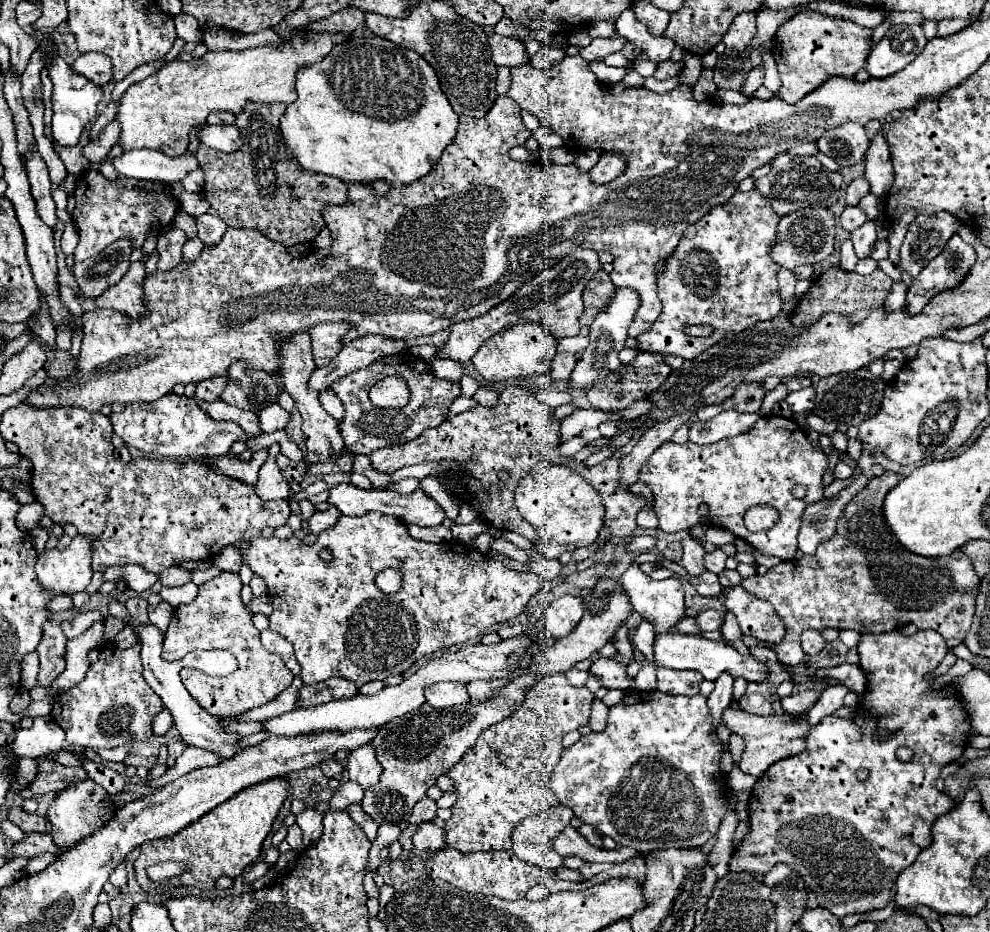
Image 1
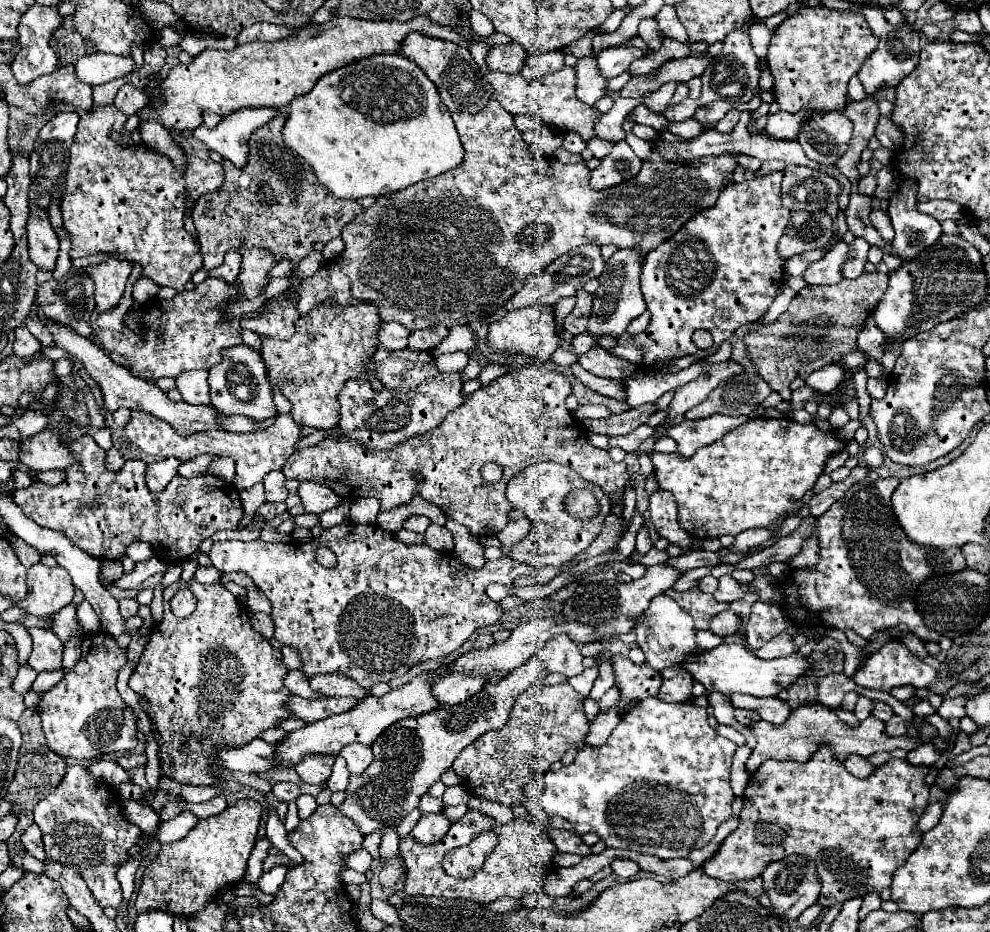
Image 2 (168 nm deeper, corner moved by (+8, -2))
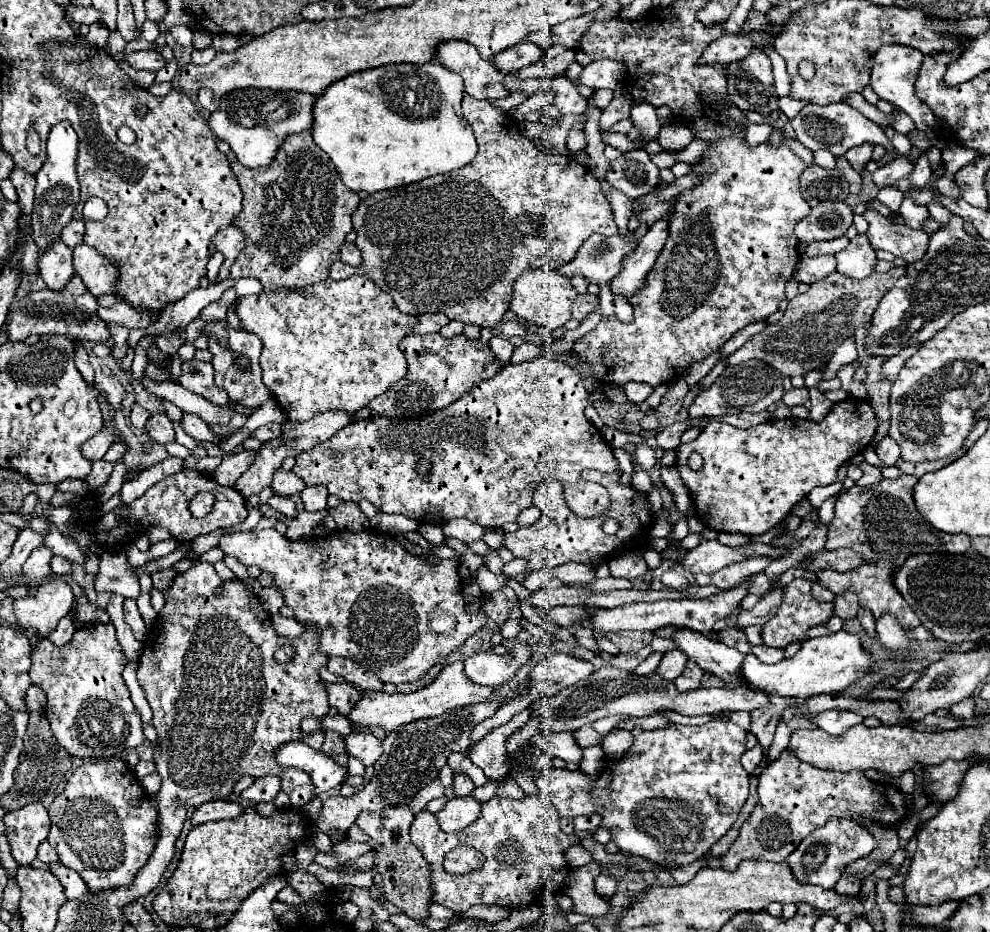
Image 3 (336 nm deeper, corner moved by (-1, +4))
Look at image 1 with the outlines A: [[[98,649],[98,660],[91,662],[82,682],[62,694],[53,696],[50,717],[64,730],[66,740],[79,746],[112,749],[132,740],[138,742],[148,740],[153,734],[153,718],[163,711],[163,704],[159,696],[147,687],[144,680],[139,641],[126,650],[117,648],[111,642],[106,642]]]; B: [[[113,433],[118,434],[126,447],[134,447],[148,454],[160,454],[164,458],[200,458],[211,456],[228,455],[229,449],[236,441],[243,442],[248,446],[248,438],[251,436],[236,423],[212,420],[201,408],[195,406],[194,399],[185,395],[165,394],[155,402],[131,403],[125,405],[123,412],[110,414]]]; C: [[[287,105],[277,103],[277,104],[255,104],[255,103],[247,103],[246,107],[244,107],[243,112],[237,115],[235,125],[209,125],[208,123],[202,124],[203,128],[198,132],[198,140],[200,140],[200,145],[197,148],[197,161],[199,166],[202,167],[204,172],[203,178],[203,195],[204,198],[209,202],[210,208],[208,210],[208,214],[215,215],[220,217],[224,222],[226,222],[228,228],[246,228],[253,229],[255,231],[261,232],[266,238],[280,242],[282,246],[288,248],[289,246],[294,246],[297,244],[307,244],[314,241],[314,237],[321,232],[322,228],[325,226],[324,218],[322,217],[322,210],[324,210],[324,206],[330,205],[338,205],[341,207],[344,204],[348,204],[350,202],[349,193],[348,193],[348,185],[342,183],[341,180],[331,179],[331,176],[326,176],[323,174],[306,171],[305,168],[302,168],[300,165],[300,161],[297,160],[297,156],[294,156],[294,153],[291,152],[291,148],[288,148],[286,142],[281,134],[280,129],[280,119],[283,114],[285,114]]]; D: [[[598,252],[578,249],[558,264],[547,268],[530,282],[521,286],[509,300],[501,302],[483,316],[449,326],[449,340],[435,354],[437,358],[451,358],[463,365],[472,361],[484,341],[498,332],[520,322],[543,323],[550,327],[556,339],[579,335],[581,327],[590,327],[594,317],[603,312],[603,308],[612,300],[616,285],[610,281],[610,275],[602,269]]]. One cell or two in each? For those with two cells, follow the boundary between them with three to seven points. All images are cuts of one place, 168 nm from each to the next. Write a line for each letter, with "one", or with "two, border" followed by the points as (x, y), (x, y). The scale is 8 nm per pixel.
A: one
B: one
C: two, border (235, 124), (242, 139), (240, 149), (225, 152), (200, 143)
D: two, border (600, 270), (583, 289), (582, 311), (578, 319), (580, 327)

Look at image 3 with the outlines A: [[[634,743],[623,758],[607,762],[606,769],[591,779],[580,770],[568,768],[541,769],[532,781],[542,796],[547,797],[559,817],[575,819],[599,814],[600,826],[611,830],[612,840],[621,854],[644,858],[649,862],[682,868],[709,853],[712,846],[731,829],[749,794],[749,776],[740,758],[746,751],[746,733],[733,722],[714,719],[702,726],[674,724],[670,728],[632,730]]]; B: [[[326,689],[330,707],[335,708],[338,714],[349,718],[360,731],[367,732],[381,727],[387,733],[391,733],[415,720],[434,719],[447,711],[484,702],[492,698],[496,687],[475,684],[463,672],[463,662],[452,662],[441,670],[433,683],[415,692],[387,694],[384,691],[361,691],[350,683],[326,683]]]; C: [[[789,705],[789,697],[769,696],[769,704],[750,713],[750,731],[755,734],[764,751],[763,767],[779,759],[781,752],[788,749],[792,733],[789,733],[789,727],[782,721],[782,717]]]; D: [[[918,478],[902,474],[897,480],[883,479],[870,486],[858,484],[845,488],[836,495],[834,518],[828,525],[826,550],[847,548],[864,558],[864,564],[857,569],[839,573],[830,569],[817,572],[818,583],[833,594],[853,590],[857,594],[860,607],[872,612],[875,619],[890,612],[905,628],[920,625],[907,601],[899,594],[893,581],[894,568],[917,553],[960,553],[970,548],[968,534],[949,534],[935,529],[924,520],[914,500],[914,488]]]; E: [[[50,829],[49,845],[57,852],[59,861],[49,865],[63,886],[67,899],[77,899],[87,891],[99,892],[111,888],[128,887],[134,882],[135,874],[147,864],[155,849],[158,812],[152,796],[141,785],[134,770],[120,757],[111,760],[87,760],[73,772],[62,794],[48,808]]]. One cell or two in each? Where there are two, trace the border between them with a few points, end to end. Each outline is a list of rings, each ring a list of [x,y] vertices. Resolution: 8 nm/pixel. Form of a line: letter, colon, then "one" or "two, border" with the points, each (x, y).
A: one
B: two, border (364, 691), (351, 707), (347, 716)
C: two, border (781, 720), (775, 728), (768, 748), (764, 751)
D: one
E: two, border (59, 861), (72, 869), (84, 881), (89, 890)

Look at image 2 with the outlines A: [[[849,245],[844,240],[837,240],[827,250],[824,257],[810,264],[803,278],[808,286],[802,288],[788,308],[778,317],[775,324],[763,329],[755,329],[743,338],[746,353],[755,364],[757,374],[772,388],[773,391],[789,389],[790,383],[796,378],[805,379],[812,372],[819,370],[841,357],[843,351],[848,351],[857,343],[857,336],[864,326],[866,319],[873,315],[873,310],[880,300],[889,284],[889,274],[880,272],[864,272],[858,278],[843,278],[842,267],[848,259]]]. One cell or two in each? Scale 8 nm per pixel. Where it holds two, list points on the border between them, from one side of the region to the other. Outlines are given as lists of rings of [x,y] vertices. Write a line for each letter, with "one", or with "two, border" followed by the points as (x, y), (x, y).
A: two, border (843, 278), (831, 284), (808, 285)

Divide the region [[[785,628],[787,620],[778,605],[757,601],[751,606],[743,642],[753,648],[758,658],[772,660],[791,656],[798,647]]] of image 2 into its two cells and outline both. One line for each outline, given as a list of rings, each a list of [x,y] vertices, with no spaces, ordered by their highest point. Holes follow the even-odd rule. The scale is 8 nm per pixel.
[[[757,601],[751,606],[743,642],[753,649],[765,646],[771,638],[787,628],[787,620],[778,605]]]
[[[784,631],[774,636],[774,638],[771,638],[769,642],[766,642],[765,646],[753,649],[753,653],[754,656],[758,658],[772,660],[791,656],[791,654],[794,654],[797,650],[798,647],[796,647],[793,637]]]

